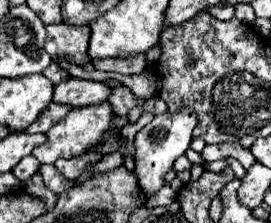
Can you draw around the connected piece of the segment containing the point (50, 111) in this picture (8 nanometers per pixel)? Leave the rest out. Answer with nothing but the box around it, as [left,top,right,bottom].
[26,103,72,133]

